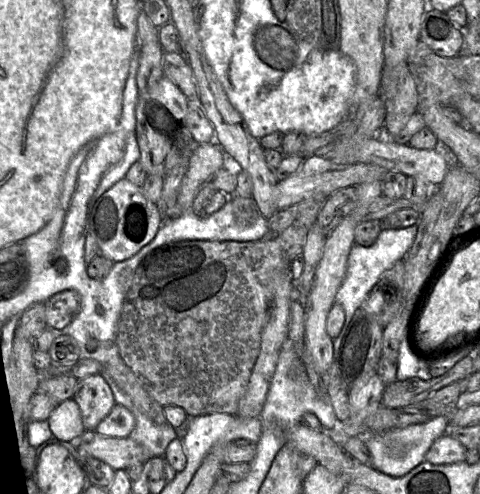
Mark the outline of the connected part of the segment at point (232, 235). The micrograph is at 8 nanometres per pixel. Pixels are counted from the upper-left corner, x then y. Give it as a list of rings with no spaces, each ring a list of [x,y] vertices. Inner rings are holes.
[[[228,198],[225,205],[217,212],[205,218],[187,211],[177,216],[167,218],[160,226],[155,237],[145,245],[147,249],[154,250],[164,244],[183,240],[210,240],[210,241],[238,241],[249,242],[262,239],[269,231],[268,219],[260,212],[256,212],[256,219],[250,225],[238,225],[234,213],[232,198]]]

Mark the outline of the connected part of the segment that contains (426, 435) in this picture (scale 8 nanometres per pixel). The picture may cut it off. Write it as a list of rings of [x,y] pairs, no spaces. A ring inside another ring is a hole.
[[[438,416],[424,423],[412,424],[404,428],[391,429],[369,436],[365,440],[365,445],[371,455],[372,467],[392,477],[407,475],[425,461],[427,449],[436,439],[445,434],[448,424],[449,419],[447,417]]]

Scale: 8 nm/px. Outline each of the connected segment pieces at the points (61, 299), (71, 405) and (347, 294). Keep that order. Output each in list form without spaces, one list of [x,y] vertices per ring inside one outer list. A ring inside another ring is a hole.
[[[63,290],[45,302],[47,327],[63,330],[77,316],[81,307],[79,294],[74,290]]]
[[[73,399],[57,404],[47,420],[54,438],[76,441],[85,431],[79,406]]]
[[[417,224],[400,229],[384,229],[370,247],[364,247],[356,243],[352,246],[348,257],[346,275],[335,298],[335,303],[341,305],[345,311],[346,321],[339,337],[333,340],[334,359],[340,351],[341,343],[347,334],[350,320],[355,311],[361,307],[383,274],[398,261],[404,259],[415,240],[417,231]]]

